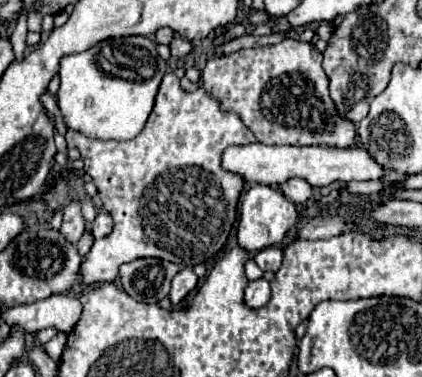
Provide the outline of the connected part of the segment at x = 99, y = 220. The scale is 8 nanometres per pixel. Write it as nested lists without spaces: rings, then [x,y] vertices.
[[[100,211],[96,215],[96,219],[92,221],[92,233],[94,233],[96,239],[106,237],[112,231],[112,227],[114,227],[114,221],[112,221],[112,217],[110,217],[108,211]]]

